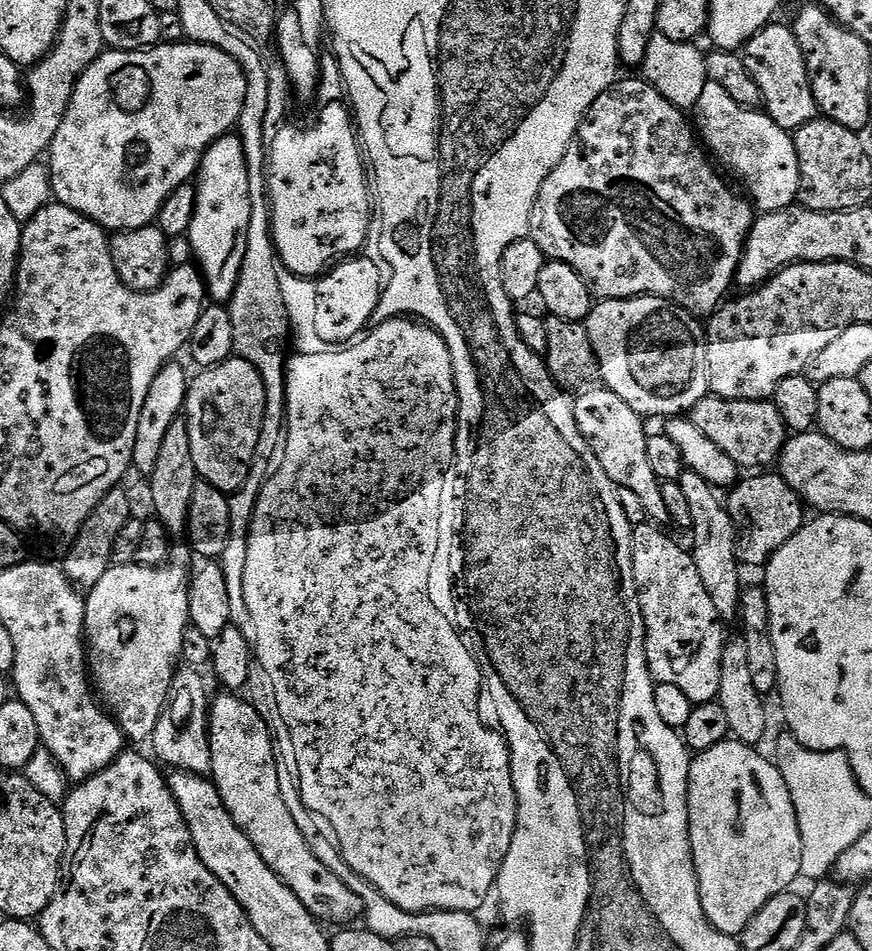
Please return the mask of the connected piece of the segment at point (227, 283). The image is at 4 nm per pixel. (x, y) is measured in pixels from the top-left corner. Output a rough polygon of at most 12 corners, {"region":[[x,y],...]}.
{"region":[[236,134],[198,169],[187,239],[216,302],[242,279],[252,168]]}

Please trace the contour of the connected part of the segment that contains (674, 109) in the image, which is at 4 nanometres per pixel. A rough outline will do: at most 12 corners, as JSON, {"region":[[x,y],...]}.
{"region":[[643,78],[534,216],[600,300],[725,303],[758,219]]}

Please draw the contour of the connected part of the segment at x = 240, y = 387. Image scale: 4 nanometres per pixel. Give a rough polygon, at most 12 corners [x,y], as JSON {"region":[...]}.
{"region":[[248,360],[204,375],[196,471],[239,490],[257,459],[266,386]]}

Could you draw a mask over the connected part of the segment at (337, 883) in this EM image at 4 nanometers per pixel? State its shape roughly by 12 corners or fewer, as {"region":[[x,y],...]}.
{"region":[[212,706],[212,771],[234,822],[304,905],[348,926],[364,896],[288,809],[272,732]]}

